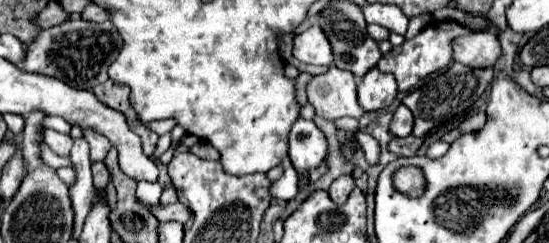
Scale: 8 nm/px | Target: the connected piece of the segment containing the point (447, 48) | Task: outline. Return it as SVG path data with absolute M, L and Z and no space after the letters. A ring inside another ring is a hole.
M433 21L431 25L427 25L425 29L421 29L413 39L405 41L399 47L393 47L387 55L383 55L377 63L379 71L383 73L391 73L397 79L397 87L399 93L409 93L413 89L417 89L417 83L433 73L441 73L445 71L451 61L453 61L453 39L461 37L461 35L469 35L471 31L459 23L443 23L443 21Z

